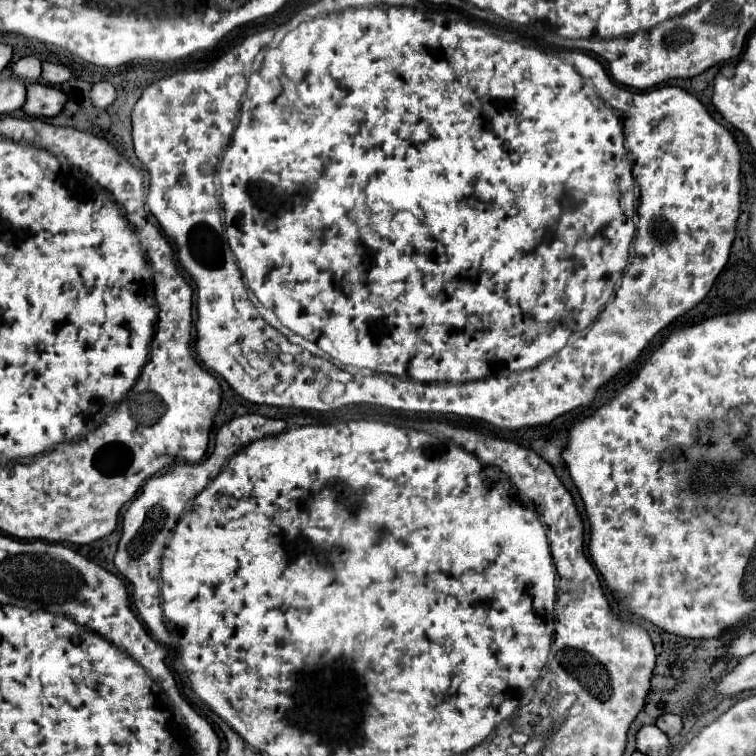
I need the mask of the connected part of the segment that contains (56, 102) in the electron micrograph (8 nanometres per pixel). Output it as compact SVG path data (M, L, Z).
M35 82L35 84L27 86L27 102L23 108L29 116L51 118L63 110L65 102L67 102L67 98L61 90Z

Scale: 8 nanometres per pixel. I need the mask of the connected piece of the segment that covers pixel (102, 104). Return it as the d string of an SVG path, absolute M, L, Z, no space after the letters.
M97 82L91 88L91 100L97 108L107 108L115 100L115 88L111 82Z

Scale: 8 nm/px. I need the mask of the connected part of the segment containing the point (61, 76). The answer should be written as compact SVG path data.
M43 62L43 74L41 76L49 84L63 84L71 78L71 70L67 66L61 66L61 64Z

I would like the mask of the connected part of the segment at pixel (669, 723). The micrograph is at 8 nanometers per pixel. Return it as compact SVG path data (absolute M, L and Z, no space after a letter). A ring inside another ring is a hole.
M663 714L663 716L657 718L655 724L657 724L657 728L663 730L669 738L677 736L677 734L681 732L681 728L683 728L683 724L681 724L681 716L677 716L677 714Z

